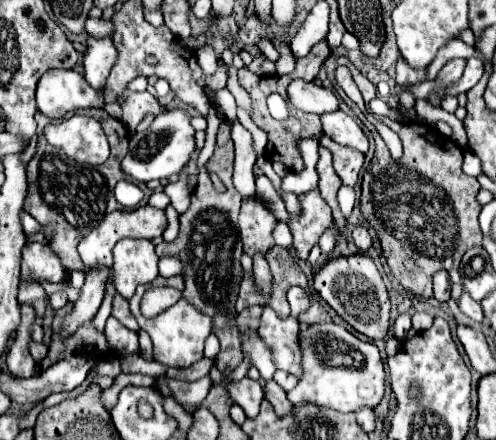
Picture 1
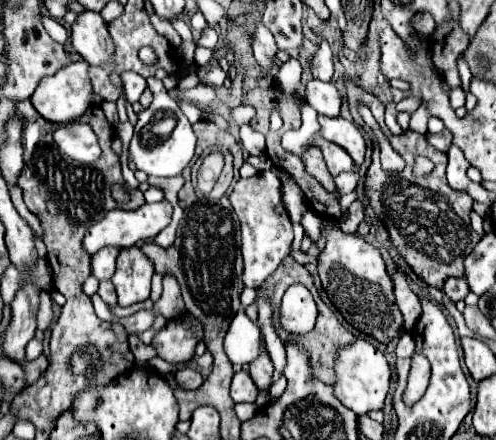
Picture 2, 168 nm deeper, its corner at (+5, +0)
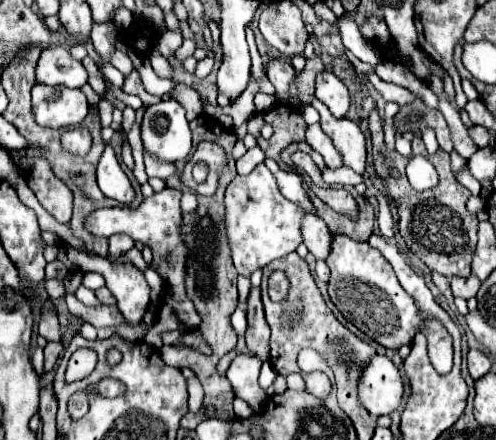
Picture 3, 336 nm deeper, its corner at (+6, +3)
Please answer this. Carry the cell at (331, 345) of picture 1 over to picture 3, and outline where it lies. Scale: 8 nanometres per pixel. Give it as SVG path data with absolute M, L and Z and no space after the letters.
M374 355L362 365L358 399L370 415L390 415L402 399L404 387L396 365L386 355Z

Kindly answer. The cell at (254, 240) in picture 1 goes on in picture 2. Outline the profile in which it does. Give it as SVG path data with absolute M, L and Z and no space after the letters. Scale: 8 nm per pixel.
M265 170L253 178L239 180L229 196L229 202L241 224L241 254L243 254L243 284L247 288L259 288L267 276L271 276L281 260L291 252L293 224L283 206L281 180L275 172Z

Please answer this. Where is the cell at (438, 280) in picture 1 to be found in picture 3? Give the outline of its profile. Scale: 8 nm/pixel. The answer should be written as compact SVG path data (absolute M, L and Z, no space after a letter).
M470 275L470 277L452 277L450 285L452 285L454 297L462 297L462 299L474 297L480 289L480 281L474 275Z

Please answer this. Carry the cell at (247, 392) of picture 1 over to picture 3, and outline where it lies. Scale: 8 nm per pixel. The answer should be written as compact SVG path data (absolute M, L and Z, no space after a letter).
M236 355L226 371L226 377L234 389L234 395L244 399L252 409L260 409L264 393L258 385L258 373L262 363L254 355Z

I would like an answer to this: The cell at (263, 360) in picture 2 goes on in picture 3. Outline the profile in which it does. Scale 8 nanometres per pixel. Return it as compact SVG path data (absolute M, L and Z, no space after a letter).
M252 289L248 297L248 331L246 331L246 345L252 355L260 361L270 359L270 327L264 319L264 307L260 299L260 289Z

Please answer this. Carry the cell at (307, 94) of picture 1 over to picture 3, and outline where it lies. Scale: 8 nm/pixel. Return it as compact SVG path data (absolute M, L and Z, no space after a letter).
M322 71L316 77L316 97L326 103L334 117L344 117L350 107L350 95L346 85L330 71Z

